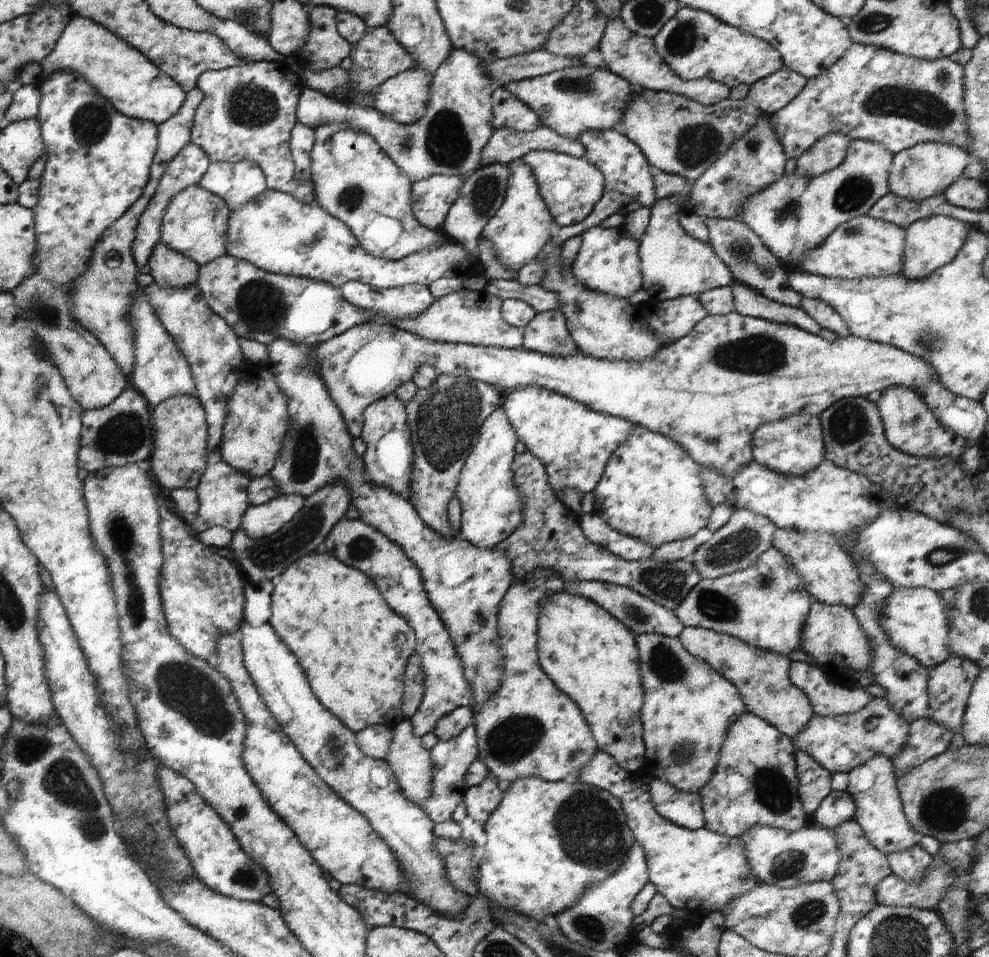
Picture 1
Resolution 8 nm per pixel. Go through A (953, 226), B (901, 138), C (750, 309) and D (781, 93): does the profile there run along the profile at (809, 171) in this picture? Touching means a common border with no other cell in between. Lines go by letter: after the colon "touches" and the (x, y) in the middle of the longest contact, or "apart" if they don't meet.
A: apart
B: touches (825, 134)
C: apart
D: apart

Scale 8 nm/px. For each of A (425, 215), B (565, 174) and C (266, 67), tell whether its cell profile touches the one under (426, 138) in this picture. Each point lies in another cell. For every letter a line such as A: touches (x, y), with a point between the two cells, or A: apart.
A: touches (438, 174)
B: apart
C: touches (296, 104)

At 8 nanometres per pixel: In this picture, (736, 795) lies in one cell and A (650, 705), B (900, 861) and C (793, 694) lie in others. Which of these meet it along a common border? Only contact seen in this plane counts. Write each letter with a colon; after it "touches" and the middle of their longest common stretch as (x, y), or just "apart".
A: touches (719, 751)
B: apart
C: touches (769, 724)

